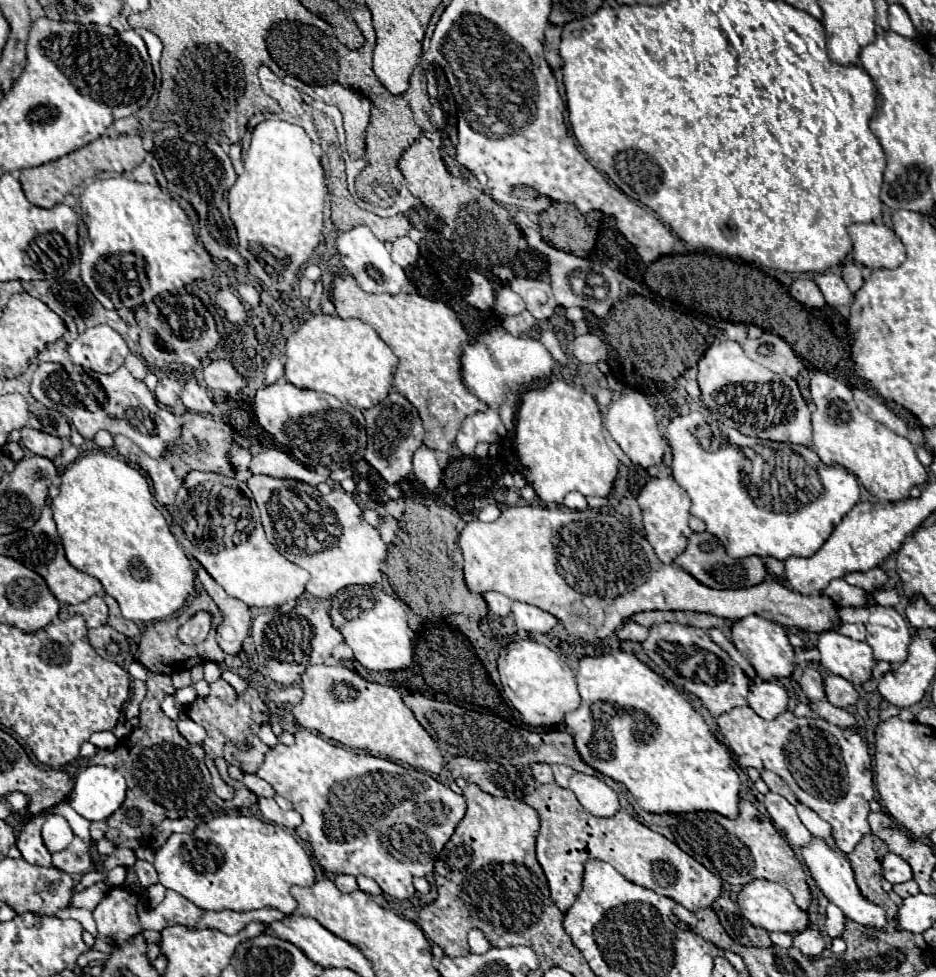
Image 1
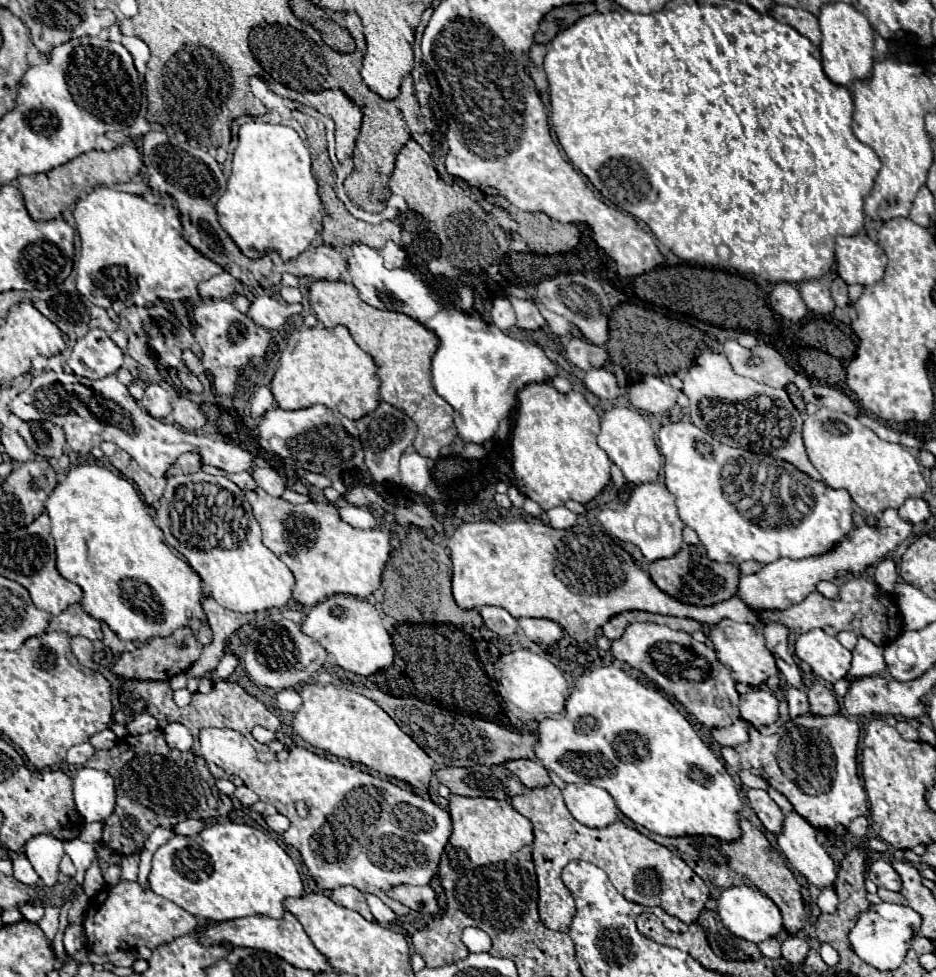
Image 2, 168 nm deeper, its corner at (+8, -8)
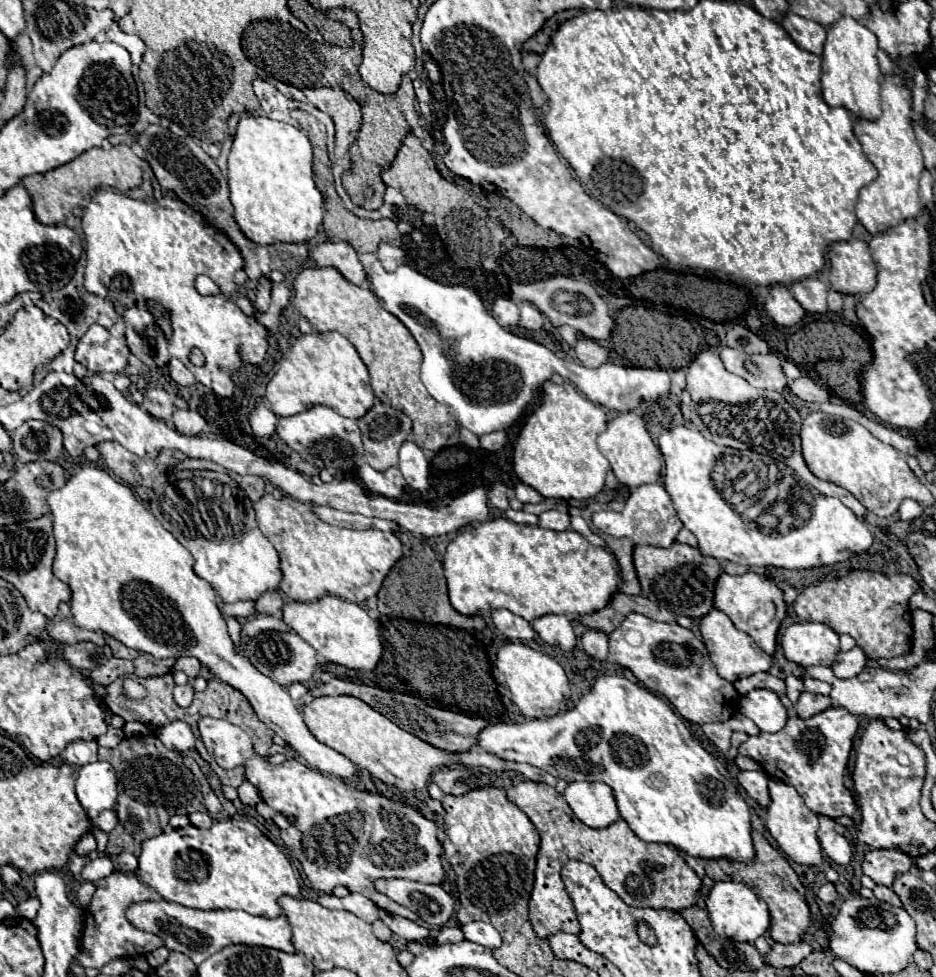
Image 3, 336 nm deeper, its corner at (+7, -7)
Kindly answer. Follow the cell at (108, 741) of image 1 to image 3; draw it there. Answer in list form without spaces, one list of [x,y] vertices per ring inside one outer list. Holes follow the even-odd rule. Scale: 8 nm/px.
[[[109,727],[109,731],[107,731],[105,735],[101,735],[101,737],[97,739],[97,743],[99,743],[101,747],[117,747],[123,737],[125,737],[125,735],[123,735],[123,729]]]

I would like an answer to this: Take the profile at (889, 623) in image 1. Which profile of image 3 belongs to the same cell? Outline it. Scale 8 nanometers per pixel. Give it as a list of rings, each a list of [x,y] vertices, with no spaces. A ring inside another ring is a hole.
[[[855,647],[847,653],[839,653],[835,663],[831,665],[831,669],[839,679],[849,679],[849,677],[859,675],[859,671],[863,671],[865,663],[867,663],[867,657],[863,655],[863,649]]]

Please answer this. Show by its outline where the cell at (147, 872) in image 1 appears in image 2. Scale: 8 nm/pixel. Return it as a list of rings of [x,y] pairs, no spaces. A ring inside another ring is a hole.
[[[132,854],[132,856],[122,856],[120,866],[122,866],[122,878],[128,882],[136,882],[138,876],[138,864],[140,864],[140,856]]]

